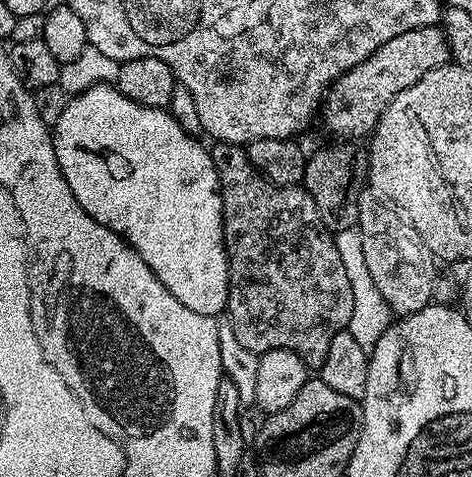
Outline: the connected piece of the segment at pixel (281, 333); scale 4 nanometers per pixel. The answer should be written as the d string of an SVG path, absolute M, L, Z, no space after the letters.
M212 142L209 147L211 160L217 169L219 178L219 192L223 202L223 243L227 247L227 310L226 318L230 319L233 329L237 333L237 341L245 345L245 349L262 353L273 349L289 349L301 357L301 361L308 369L321 369L325 365L325 357L329 353L329 345L338 331L346 331L349 321L353 317L353 285L349 285L349 273L345 273L345 265L341 265L341 253L337 253L335 236L327 230L317 213L317 205L306 187L277 187L270 183L265 176L249 161L246 150L237 143Z

